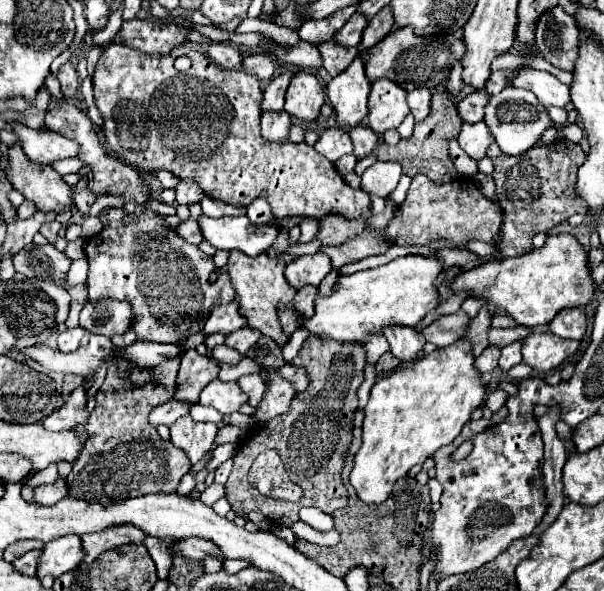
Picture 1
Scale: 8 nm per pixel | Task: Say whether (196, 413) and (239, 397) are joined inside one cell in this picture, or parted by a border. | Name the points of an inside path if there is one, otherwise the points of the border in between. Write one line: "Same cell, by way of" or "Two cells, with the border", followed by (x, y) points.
Two cells, with the border (198, 402), (203, 406), (214, 407), (215, 409), (217, 409), (217, 411), (219, 411), (219, 413), (224, 415)

